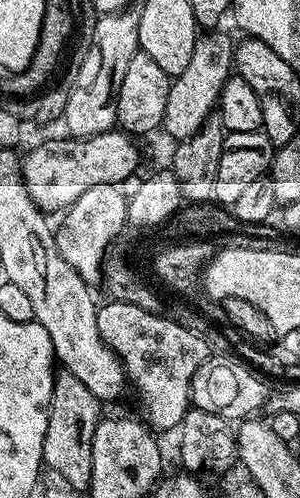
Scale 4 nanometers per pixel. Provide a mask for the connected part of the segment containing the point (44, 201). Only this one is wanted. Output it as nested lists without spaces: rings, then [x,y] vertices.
[[[113,128],[90,138],[50,138],[39,146],[34,146],[25,155],[21,155],[22,181],[30,189],[32,200],[39,210],[65,211],[88,188],[96,188],[96,184],[117,184],[124,176],[132,176],[138,167],[138,146],[131,135],[121,129]]]

